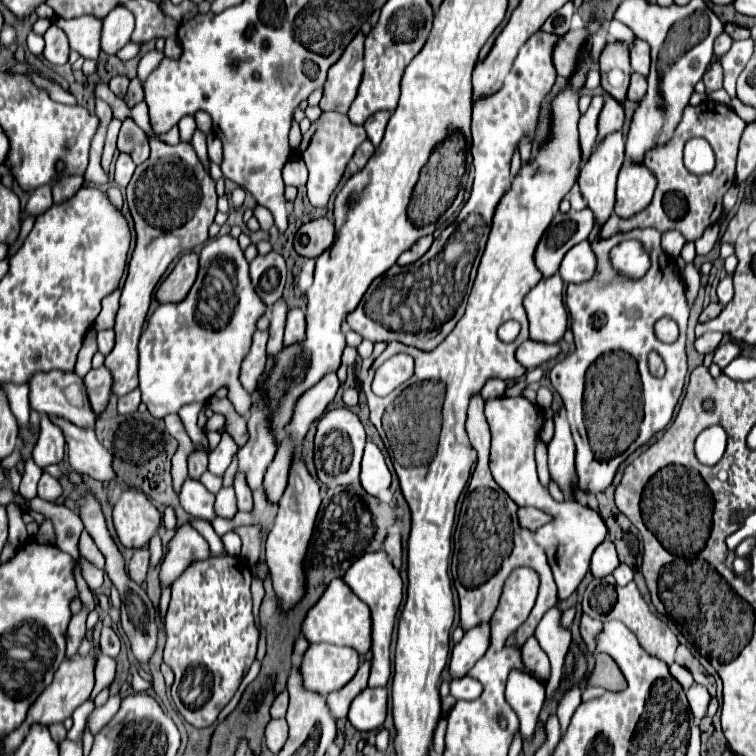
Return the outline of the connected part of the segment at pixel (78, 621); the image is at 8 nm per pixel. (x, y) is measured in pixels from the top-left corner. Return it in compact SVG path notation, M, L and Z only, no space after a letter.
M81 608L69 622L69 628L67 628L67 656L73 656L77 654L77 648L81 644L81 638L85 636L85 620L87 620L87 610Z

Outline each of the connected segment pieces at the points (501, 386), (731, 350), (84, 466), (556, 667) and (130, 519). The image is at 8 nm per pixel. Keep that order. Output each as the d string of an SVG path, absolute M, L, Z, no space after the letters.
M489 378L481 390L481 396L483 400L491 400L491 398L501 398L505 396L505 388L507 388L507 382L505 380L499 380L499 378Z
M733 342L721 344L713 354L713 364L717 364L719 368L725 368L733 358L737 358L737 354L739 354L739 346L737 344L733 344Z
M51 416L51 420L63 430L69 464L75 472L103 482L115 478L115 472L111 468L111 454L101 446L91 428L79 428L73 422L57 416Z
M553 606L537 624L535 628L535 638L541 644L541 648L547 652L549 660L551 660L551 678L547 682L547 698L555 696L555 690L559 686L561 674L563 674L563 664L565 664L565 654L569 650L571 644L571 630L565 630L559 626L561 620L561 612L557 610L557 606Z
M125 490L113 504L113 526L125 548L141 548L159 530L161 516L145 494Z

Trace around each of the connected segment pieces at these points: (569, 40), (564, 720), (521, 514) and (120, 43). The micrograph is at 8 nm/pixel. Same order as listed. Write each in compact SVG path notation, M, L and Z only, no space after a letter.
M571 28L557 40L557 48L553 48L553 66L557 68L557 76L569 78L573 74L587 36L587 28Z
M571 686L561 694L557 702L557 718L561 722L561 732L565 732L565 728L569 726L569 720L579 704L581 704L581 690L577 686Z
M519 508L517 510L517 518L519 518L521 528L527 528L531 532L535 532L545 522L549 522L549 516L545 512L539 512L537 508Z
M115 8L103 18L101 26L101 50L105 54L117 54L131 38L135 18L127 8Z

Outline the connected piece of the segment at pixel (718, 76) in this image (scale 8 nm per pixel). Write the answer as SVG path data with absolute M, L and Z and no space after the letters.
M715 60L709 64L705 76L703 76L703 82L705 82L705 92L713 92L713 90L719 90L721 84L723 84L723 68L721 64Z

